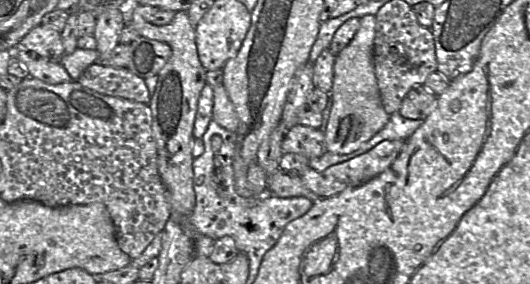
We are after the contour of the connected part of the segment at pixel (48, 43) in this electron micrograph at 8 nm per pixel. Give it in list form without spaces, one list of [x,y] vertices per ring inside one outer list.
[[[43,24],[34,27],[22,38],[18,46],[54,62],[59,62],[65,54],[61,34]]]

